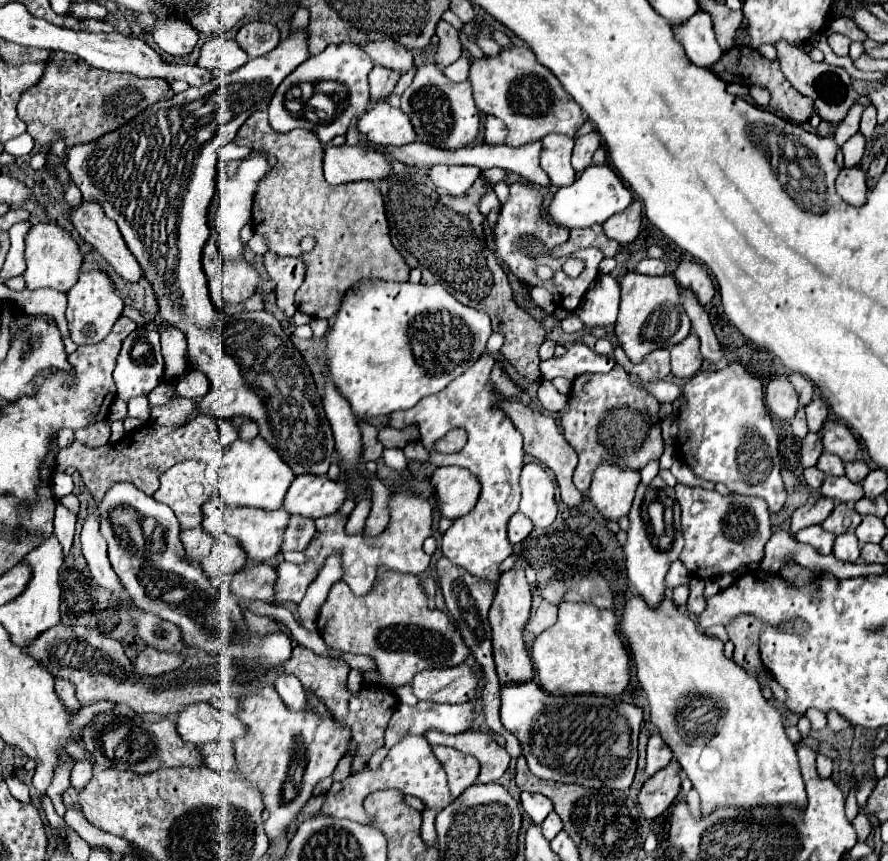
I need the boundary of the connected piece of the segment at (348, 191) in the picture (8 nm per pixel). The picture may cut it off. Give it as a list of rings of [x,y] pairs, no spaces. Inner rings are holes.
[[[255,112],[239,128],[235,136],[235,144],[277,156],[277,164],[271,170],[271,176],[263,180],[263,188],[259,188],[259,196],[255,198],[251,224],[253,224],[253,232],[261,234],[267,240],[269,252],[283,258],[301,256],[305,260],[307,276],[295,294],[295,306],[299,312],[309,314],[311,318],[331,318],[333,314],[337,314],[345,292],[363,278],[379,278],[379,280],[395,280],[395,282],[409,280],[409,266],[389,240],[389,224],[385,216],[383,198],[377,186],[373,182],[353,182],[347,186],[327,184],[323,178],[323,146],[313,132],[291,130],[287,134],[279,134],[269,126],[267,112]],[[305,236],[315,238],[315,248],[311,252],[303,252],[299,246]]]

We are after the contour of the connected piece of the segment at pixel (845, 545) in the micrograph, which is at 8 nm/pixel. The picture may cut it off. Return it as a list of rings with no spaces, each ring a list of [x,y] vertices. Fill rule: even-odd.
[[[853,532],[839,534],[835,540],[833,554],[835,554],[835,558],[839,558],[843,562],[855,562],[861,554],[861,542],[857,540],[857,536]]]

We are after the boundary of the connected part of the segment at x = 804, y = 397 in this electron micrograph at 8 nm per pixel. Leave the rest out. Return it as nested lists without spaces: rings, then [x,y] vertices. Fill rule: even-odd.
[[[789,374],[789,380],[795,384],[795,390],[799,394],[799,404],[807,406],[813,398],[813,384],[801,374]]]

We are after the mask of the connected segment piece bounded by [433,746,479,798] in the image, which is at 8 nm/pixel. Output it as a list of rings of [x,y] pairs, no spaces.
[[[433,746],[433,754],[441,760],[449,776],[449,790],[453,798],[457,798],[471,784],[475,784],[479,776],[479,762],[473,756],[447,746]]]

